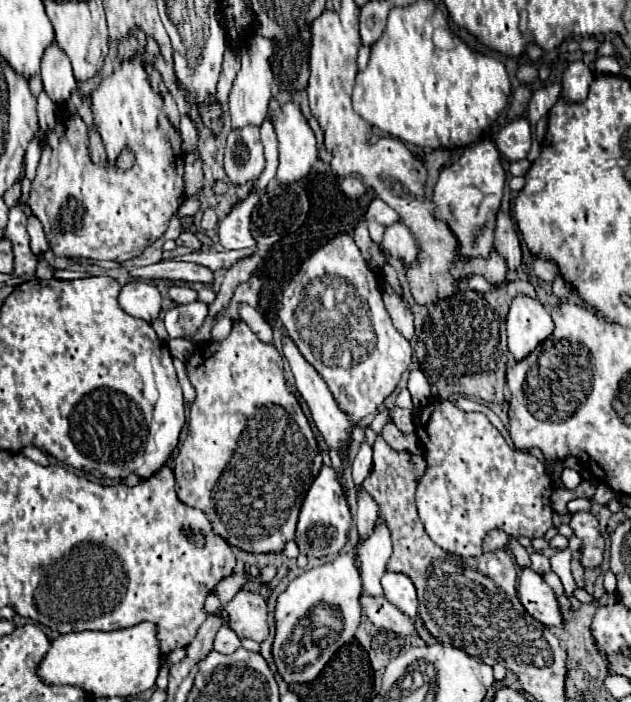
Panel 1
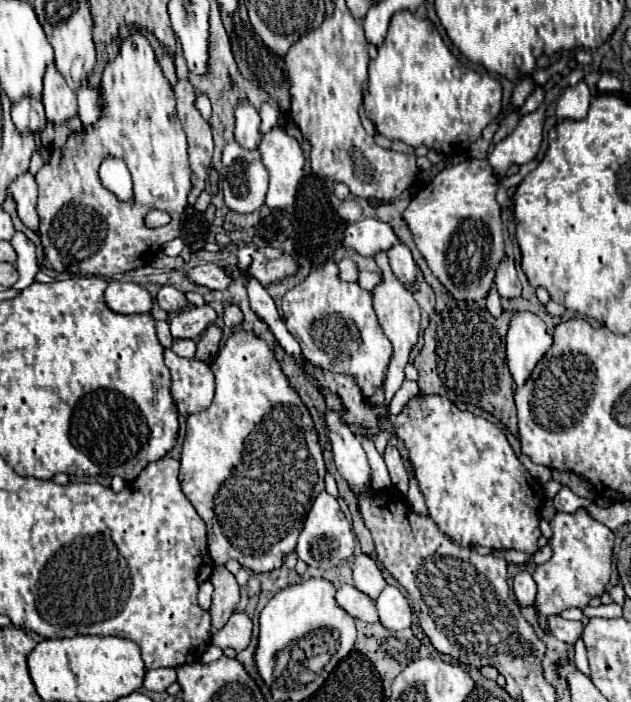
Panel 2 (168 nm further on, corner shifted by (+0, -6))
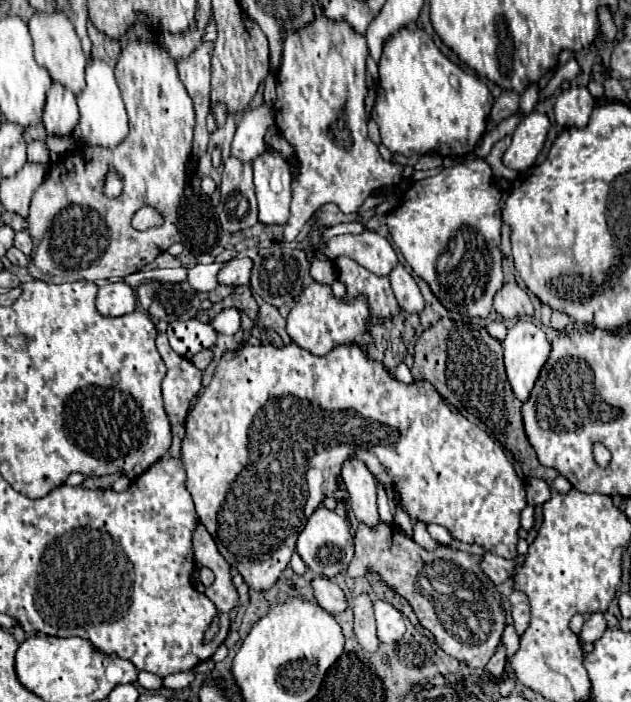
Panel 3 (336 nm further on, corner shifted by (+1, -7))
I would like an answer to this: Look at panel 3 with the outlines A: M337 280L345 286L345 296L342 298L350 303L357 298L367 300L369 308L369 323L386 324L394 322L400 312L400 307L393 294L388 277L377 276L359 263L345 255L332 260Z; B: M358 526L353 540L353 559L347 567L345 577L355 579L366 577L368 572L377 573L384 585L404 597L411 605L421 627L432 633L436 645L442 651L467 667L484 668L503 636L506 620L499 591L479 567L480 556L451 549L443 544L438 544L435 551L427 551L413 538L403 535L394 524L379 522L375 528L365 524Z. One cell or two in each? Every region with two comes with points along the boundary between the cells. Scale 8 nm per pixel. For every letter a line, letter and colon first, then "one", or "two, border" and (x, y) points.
A: one
B: one

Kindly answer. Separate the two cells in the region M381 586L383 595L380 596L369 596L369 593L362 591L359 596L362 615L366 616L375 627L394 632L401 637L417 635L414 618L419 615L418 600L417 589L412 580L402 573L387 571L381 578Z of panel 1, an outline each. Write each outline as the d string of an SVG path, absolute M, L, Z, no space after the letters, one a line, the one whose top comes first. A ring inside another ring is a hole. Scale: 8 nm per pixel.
M387 571L381 578L381 586L384 598L395 608L399 608L403 615L411 619L419 615L417 589L408 576Z
M362 591L359 604L362 615L375 627L394 632L401 637L417 635L415 619L403 615L399 608L395 608L384 598L384 595L369 596L369 593Z

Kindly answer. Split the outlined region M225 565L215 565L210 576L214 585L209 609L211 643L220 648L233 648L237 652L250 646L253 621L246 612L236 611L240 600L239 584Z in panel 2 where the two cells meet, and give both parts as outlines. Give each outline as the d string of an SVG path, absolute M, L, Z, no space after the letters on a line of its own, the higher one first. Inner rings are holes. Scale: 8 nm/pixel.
M215 565L210 576L210 582L214 585L212 602L209 609L211 616L211 627L209 635L222 630L230 615L236 611L238 601L240 600L239 584L235 576L229 572L225 565Z
M235 611L222 630L214 634L211 643L223 649L233 648L241 652L250 646L253 626L252 618L246 612Z

